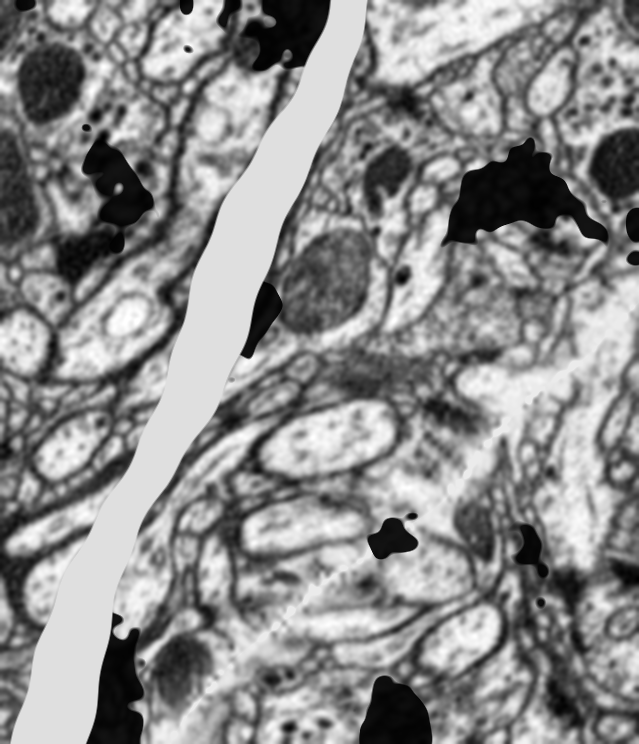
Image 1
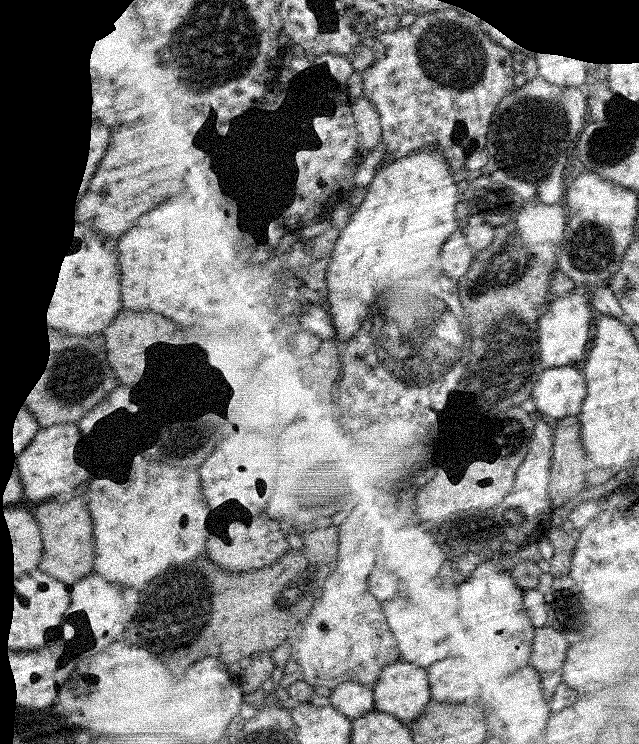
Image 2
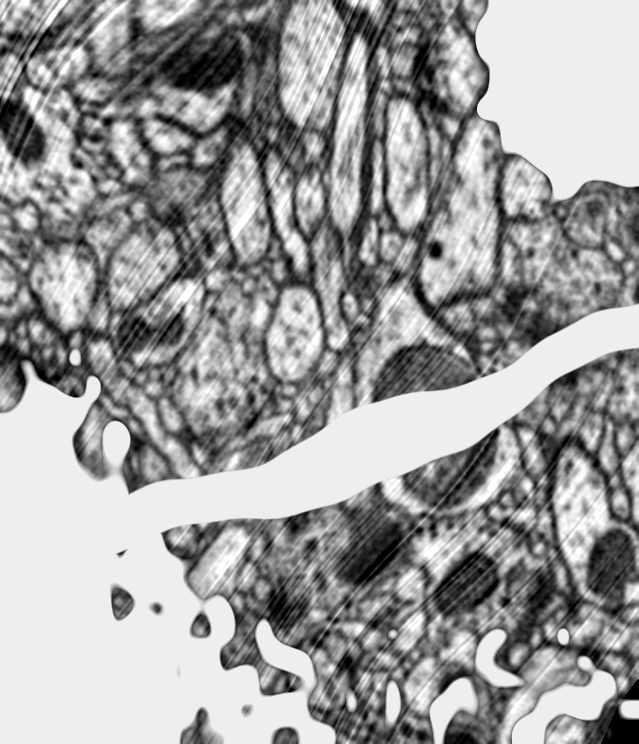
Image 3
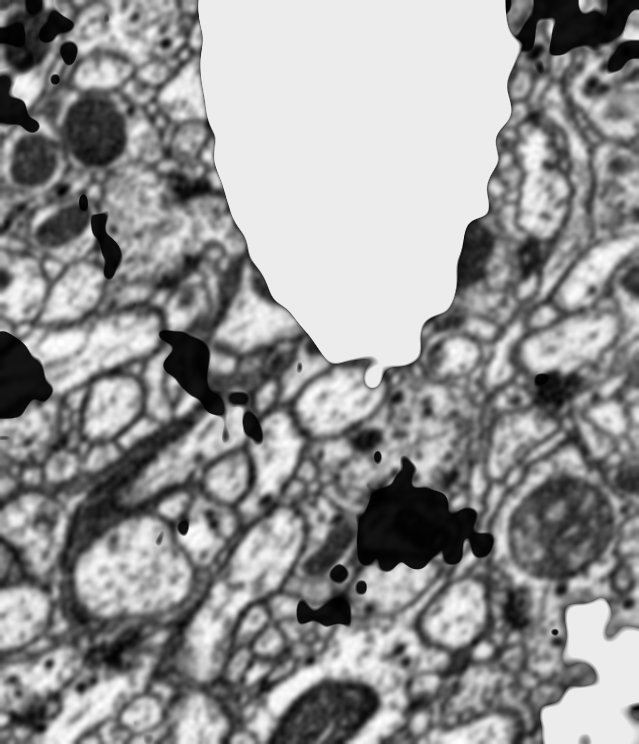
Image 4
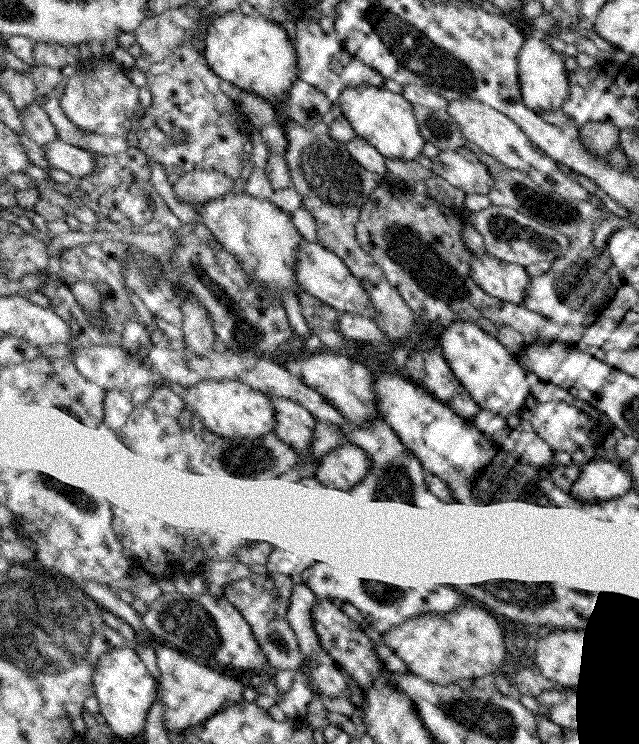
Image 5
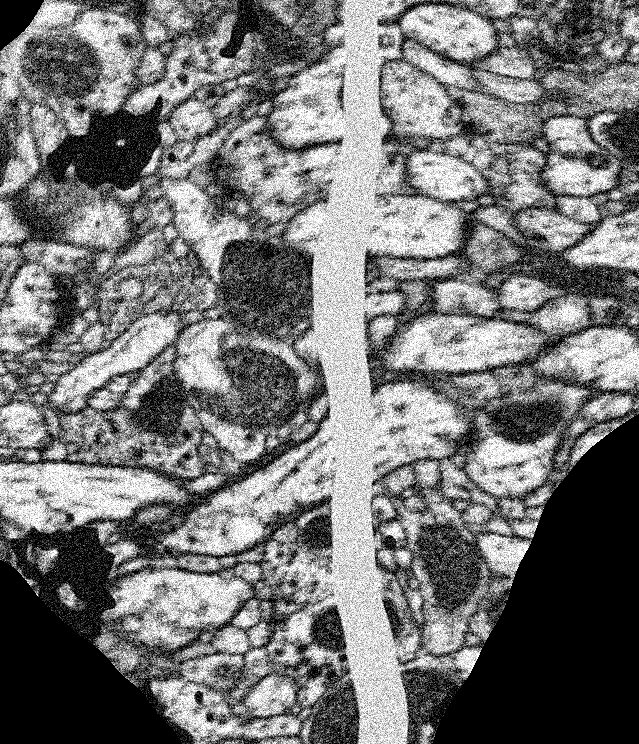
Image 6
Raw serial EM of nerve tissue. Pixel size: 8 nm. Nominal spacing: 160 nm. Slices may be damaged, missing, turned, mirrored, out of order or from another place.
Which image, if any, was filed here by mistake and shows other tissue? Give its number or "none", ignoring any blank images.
2

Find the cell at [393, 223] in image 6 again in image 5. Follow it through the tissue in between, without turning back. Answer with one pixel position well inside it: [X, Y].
[233, 411]

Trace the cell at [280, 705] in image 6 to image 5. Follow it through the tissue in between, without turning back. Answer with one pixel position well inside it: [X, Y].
[493, 131]

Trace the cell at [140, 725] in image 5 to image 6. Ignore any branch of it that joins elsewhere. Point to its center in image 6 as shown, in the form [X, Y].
[460, 34]

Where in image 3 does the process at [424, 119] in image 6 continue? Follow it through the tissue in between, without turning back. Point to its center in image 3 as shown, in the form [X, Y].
[147, 260]

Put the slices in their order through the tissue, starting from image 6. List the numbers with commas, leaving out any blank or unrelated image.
6, 1, 3, 4, 5

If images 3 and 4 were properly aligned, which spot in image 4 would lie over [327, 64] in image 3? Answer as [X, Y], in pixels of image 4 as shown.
[116, 548]

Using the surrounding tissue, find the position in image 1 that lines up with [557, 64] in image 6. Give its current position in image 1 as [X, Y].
[300, 683]

